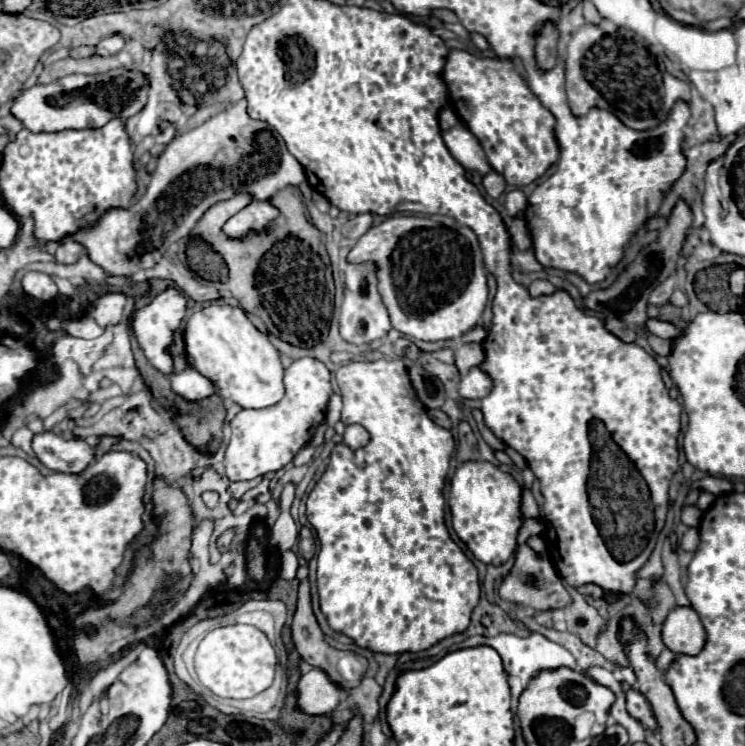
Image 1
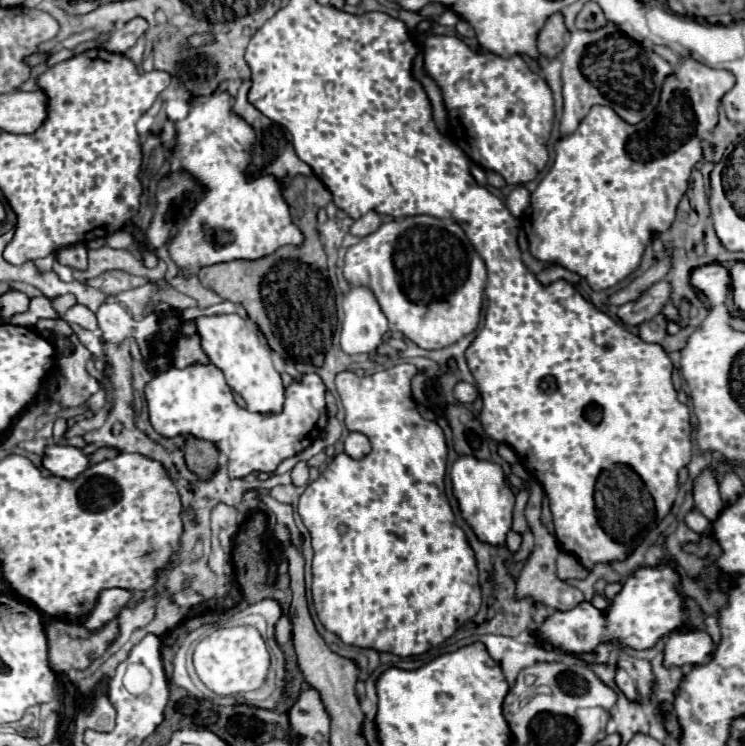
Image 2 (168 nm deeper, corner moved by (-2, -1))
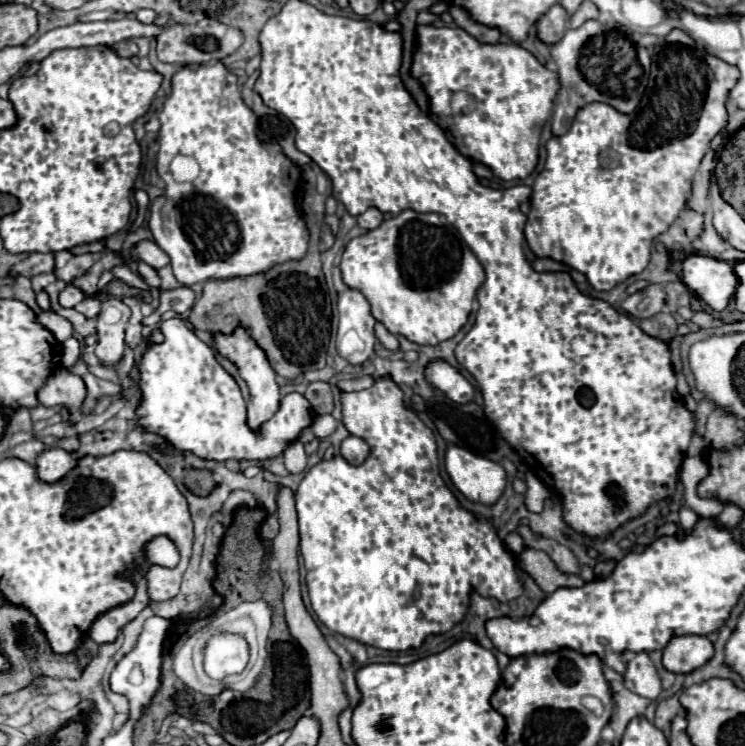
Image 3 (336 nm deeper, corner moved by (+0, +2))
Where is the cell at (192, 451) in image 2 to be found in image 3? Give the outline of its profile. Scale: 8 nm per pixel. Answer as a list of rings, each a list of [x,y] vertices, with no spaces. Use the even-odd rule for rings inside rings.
[[[191,469],[185,475],[183,483],[193,495],[199,495],[199,497],[205,497],[215,489],[215,481],[213,481],[213,475],[209,471],[193,471]]]

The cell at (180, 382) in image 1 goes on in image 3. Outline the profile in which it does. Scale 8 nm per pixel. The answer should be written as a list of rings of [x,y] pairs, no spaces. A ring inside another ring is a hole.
[[[175,317],[163,321],[161,343],[149,343],[139,363],[141,401],[135,409],[137,425],[169,441],[179,451],[191,451],[201,459],[269,459],[285,451],[299,433],[313,423],[309,401],[291,393],[280,402],[274,417],[265,422],[259,433],[247,427],[245,403],[237,381],[219,365],[213,349],[203,343],[185,323]]]

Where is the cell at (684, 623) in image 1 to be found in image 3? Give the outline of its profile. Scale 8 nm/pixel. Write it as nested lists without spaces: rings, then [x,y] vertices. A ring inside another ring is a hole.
[[[703,635],[673,637],[663,649],[663,665],[671,673],[691,673],[713,657],[713,643]]]

